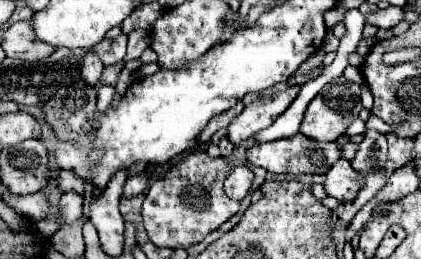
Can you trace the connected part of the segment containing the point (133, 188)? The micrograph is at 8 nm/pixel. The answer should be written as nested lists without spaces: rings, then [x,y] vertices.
[[[135,174],[135,176],[129,176],[129,178],[127,178],[123,194],[125,194],[127,198],[131,198],[131,196],[143,192],[145,188],[147,188],[147,174]]]

